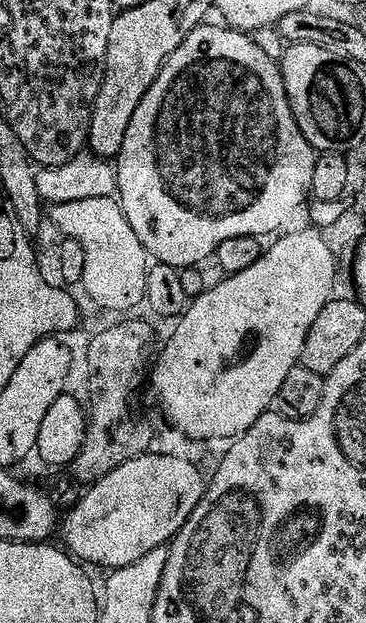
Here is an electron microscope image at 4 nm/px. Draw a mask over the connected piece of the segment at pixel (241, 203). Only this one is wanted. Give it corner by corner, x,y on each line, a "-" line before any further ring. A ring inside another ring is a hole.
203,26
195,30
183,42
180,50
176,50
176,54
172,54
172,58
166,60
165,66
162,67
162,73
156,78
152,90
148,90
148,94
144,94
144,102
140,102
136,114
132,114
132,126
128,126
128,135
124,137
124,146
116,157
118,178
116,196
132,230
136,230
136,238
140,238
147,253
157,263
167,264
179,270
205,265
205,260
209,256
211,259
217,253
219,246
228,242
228,238
273,237
274,231
278,229
278,224
282,224
282,221
288,219
295,219
298,216
297,212
302,208
302,203
304,203
303,208
307,203
316,159
314,149
310,147
304,134
298,129
298,123
290,109
279,61
273,60
254,41
253,35
237,31
229,26
210,27

